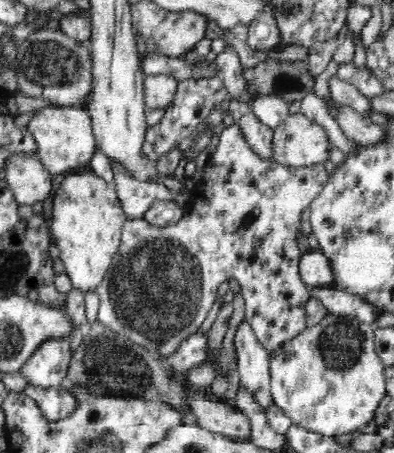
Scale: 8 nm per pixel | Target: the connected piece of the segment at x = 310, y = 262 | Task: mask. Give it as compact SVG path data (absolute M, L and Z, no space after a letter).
M320 251L302 255L299 271L303 281L310 287L335 288L335 274L330 260Z

